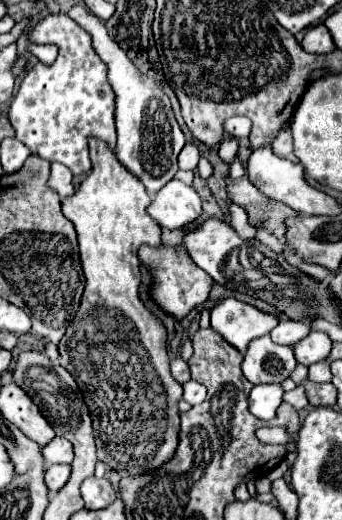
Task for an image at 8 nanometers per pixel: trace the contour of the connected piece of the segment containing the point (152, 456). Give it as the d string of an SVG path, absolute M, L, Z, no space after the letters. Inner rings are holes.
M95 137L89 139L89 151L93 163L91 173L71 197L63 199L63 215L75 225L79 235L79 255L87 285L77 317L71 321L59 343L59 353L61 365L79 383L83 399L91 411L99 461L109 469L137 475L163 465L175 453L179 433L177 403L183 393L181 385L169 373L167 331L141 303L137 293L141 283L137 249L143 243L153 247L161 245L161 227L145 211L151 203L147 189L131 175L131 171L125 171L119 159L115 159L115 151Z

